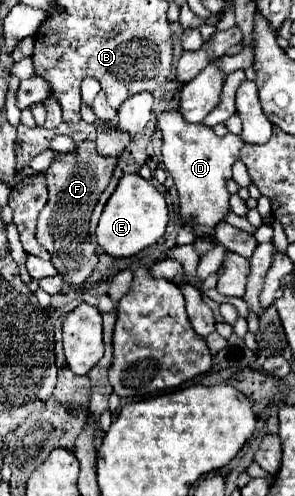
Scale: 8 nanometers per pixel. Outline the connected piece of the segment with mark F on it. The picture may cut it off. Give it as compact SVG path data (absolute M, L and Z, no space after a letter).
M80 140L76 142L76 150L60 152L44 172L48 180L48 202L38 216L36 240L50 252L52 264L68 284L82 284L98 264L96 248L88 236L88 222L116 164L118 158L102 158L98 154L94 140Z

